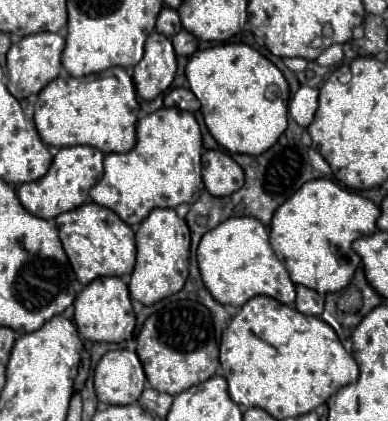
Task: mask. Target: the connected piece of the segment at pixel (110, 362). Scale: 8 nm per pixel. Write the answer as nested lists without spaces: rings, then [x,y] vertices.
[[[128,349],[108,351],[94,369],[96,397],[108,405],[136,403],[146,385],[138,355]]]

